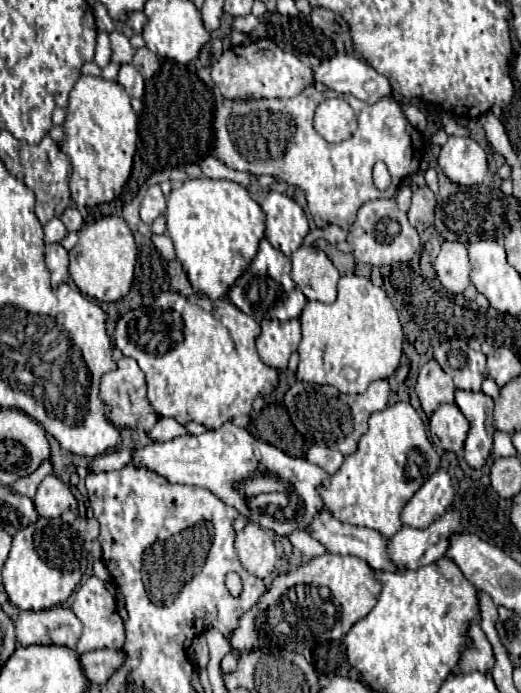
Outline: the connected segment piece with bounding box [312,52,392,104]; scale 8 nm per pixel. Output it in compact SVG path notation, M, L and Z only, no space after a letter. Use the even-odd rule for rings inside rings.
M338 52L336 56L322 60L312 68L314 80L338 94L352 94L364 102L376 102L382 96L390 96L392 88L384 76L380 76L370 64Z

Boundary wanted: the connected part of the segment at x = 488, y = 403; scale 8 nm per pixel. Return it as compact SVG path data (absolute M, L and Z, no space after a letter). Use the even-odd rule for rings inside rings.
M456 390L456 406L470 422L470 430L464 440L464 460L468 462L468 466L480 470L486 464L486 458L492 454L494 402L482 392Z

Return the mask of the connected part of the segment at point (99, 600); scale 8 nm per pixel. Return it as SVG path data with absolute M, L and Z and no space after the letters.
M90 576L76 592L74 596L74 602L72 602L72 612L78 616L78 620L84 624L84 632L82 632L82 638L80 642L76 644L76 650L78 654L84 654L84 652L94 652L94 650L100 650L100 648L116 648L120 650L122 644L124 644L124 624L118 616L116 610L116 602L114 602L114 596L106 590L106 584L96 578L96 576Z

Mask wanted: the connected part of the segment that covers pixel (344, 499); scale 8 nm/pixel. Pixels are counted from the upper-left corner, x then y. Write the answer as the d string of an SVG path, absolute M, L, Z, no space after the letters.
M396 402L382 412L370 416L370 430L360 438L356 452L348 454L328 484L320 484L318 492L324 508L340 522L378 530L384 538L392 538L400 528L400 512L414 492L438 470L440 458L426 436L426 428L418 412L408 402Z

